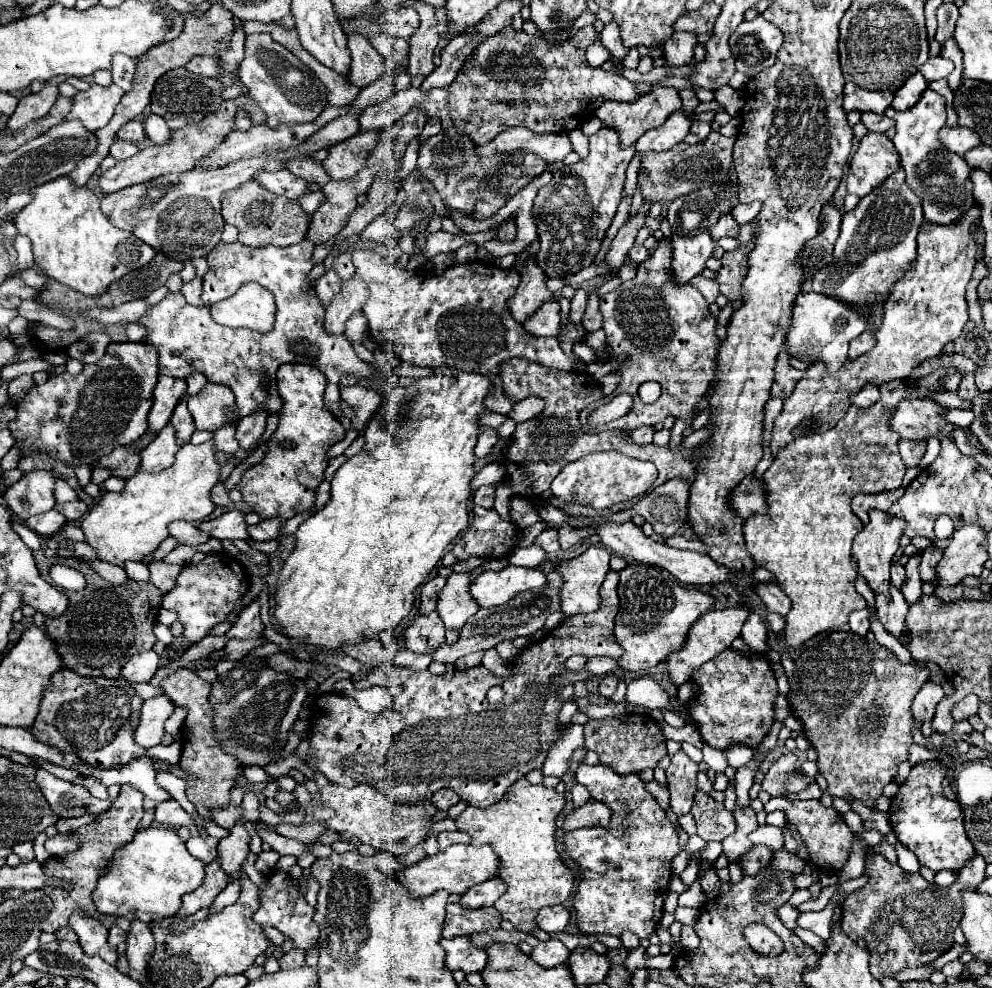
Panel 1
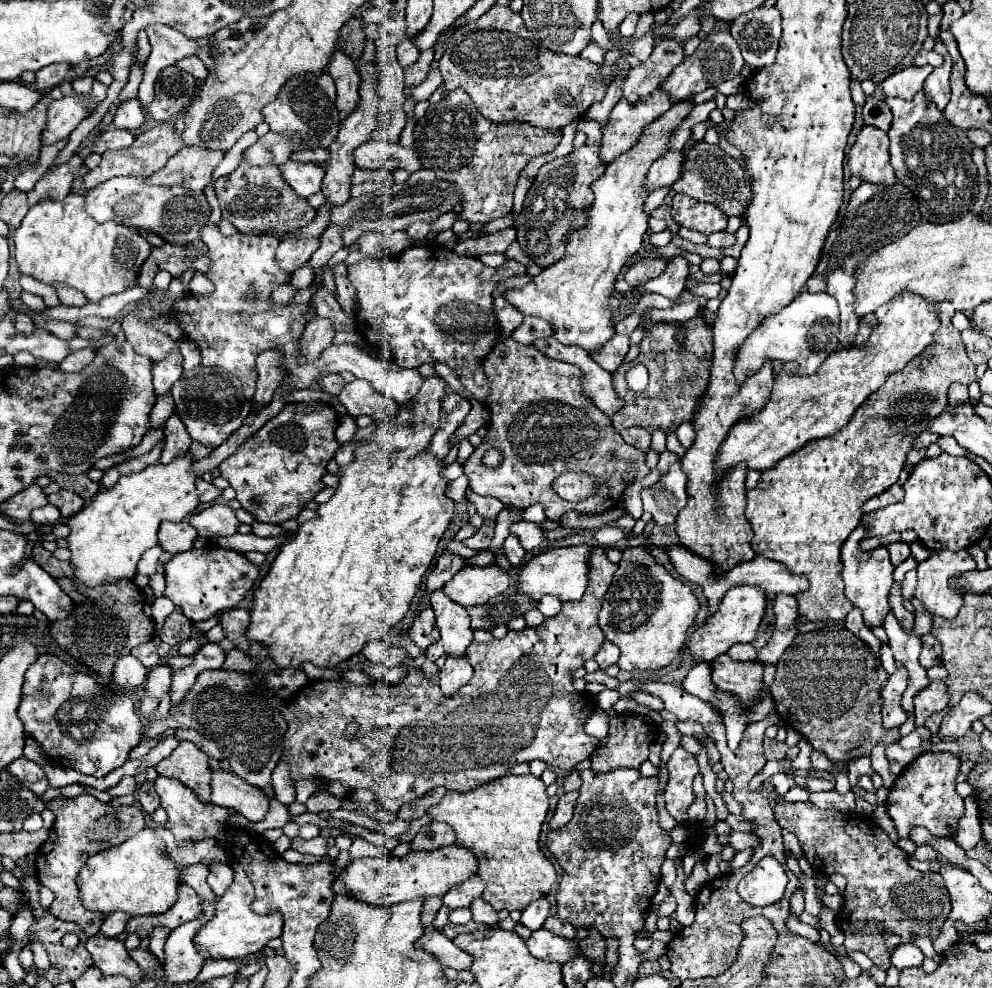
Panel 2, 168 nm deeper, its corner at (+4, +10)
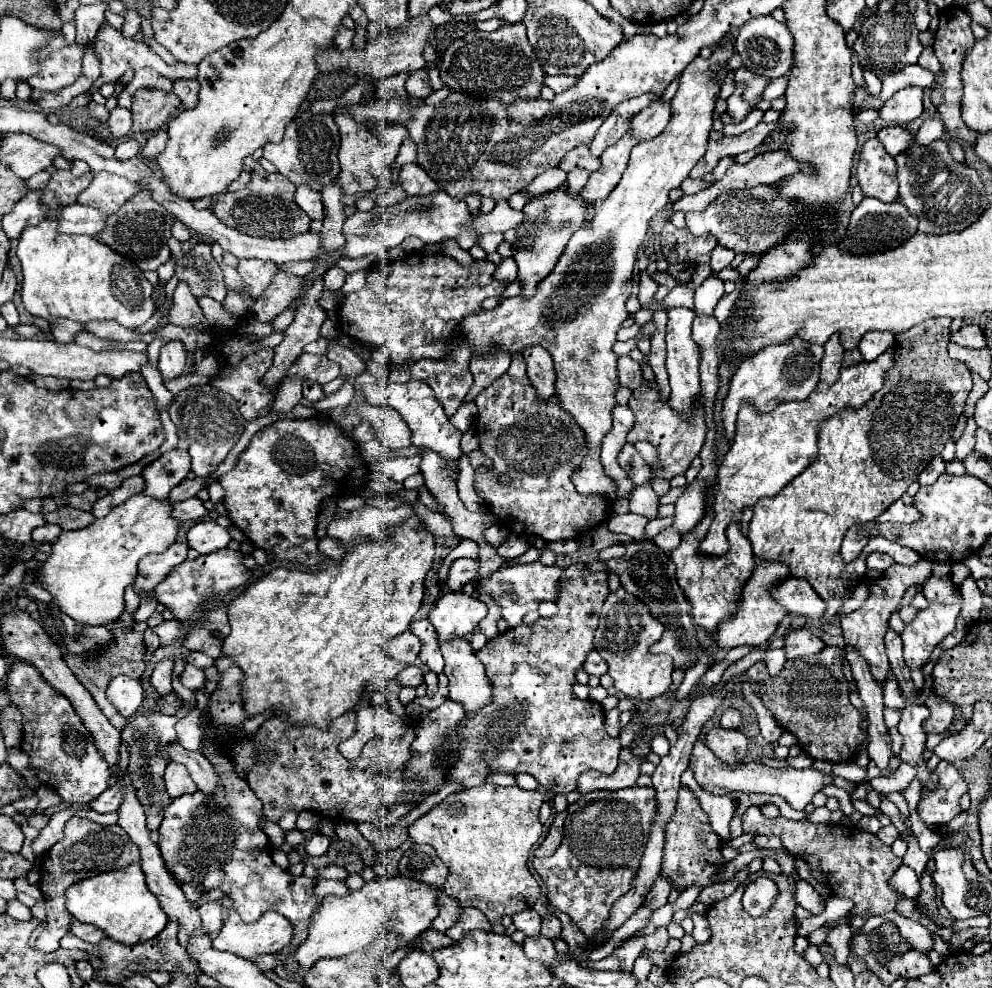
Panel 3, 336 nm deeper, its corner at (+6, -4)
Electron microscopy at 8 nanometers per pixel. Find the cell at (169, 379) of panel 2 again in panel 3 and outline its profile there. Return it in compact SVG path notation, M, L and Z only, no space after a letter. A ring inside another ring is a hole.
M181 340L165 342L159 356L159 370L163 380L177 378L181 374L181 368L185 368L185 362L187 362L187 350L183 342Z

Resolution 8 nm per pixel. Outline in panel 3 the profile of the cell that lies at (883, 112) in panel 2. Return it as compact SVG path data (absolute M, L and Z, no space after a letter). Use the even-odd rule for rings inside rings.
M899 124L881 128L879 134L877 134L877 138L881 140L881 144L885 146L885 150L887 150L891 156L897 156L897 154L909 150L911 144L913 144L913 134L911 134L907 128L899 126Z

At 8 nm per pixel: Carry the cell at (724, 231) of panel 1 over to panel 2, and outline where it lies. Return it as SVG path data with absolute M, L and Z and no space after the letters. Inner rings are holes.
M675 194L671 202L671 214L679 226L697 230L705 236L727 228L727 214L707 202L697 202L687 194Z

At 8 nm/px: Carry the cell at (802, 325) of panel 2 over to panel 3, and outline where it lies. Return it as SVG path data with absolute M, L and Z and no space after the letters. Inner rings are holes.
M791 340L789 344L781 344L781 346L769 346L769 348L763 348L763 352L757 352L745 358L735 368L729 380L727 396L723 400L721 418L723 418L725 438L733 442L737 412L747 400L757 408L757 412L771 412L777 404L789 402L789 400L807 400L807 396L817 388L821 358L823 358L823 346L805 344L801 340Z

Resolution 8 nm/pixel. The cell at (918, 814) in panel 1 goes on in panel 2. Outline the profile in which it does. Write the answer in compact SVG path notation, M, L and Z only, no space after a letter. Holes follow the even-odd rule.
M923 752L919 758L903 768L903 772L895 778L895 784L889 790L885 802L899 838L911 838L911 830L915 826L927 828L935 838L951 838L957 832L959 820L965 812L963 798L955 792L957 772L959 760L949 752Z

